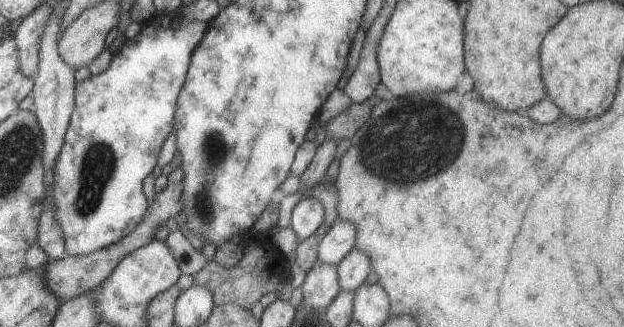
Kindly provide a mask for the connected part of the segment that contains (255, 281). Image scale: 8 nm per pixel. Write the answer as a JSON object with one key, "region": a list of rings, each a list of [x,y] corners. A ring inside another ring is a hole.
{"region":[[[250,239],[250,241],[252,243],[243,250],[244,261],[240,261],[239,265],[226,269],[212,260],[194,276],[196,285],[204,285],[206,289],[210,289],[215,306],[234,303],[250,310],[256,303],[262,301],[264,295],[276,293],[276,291],[280,291],[279,297],[282,300],[290,302],[293,289],[290,281],[290,266],[286,262],[285,255],[270,243],[266,243],[268,245],[266,249],[262,241],[258,239]]]}

